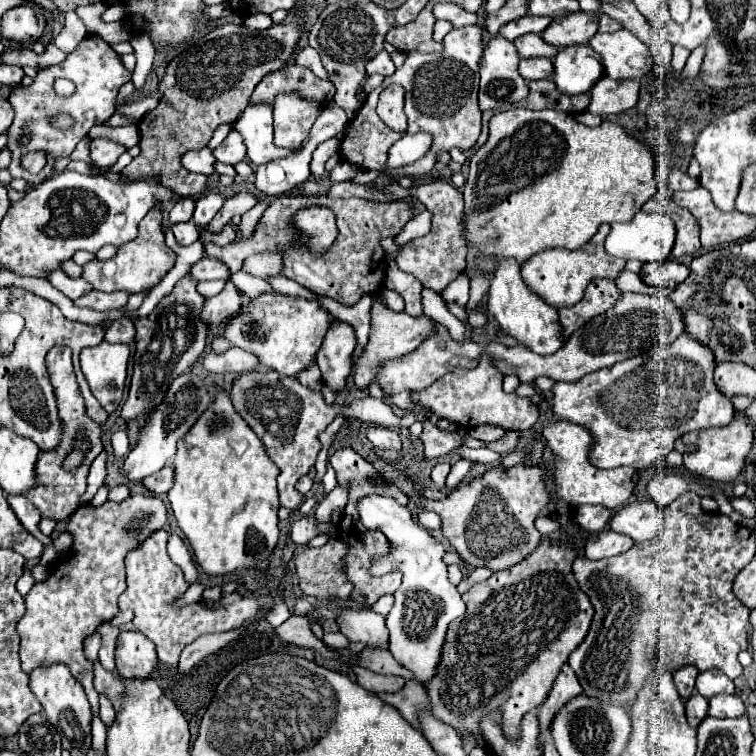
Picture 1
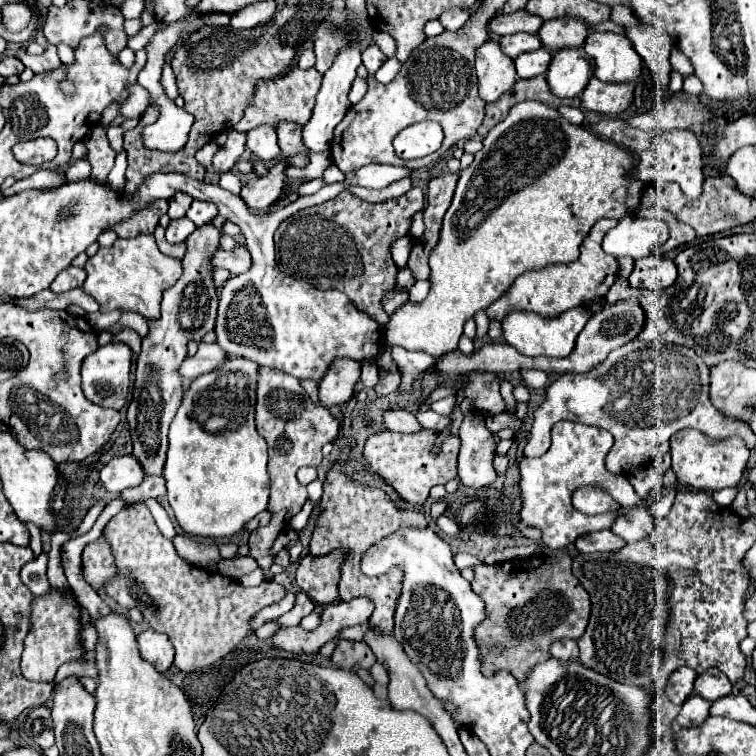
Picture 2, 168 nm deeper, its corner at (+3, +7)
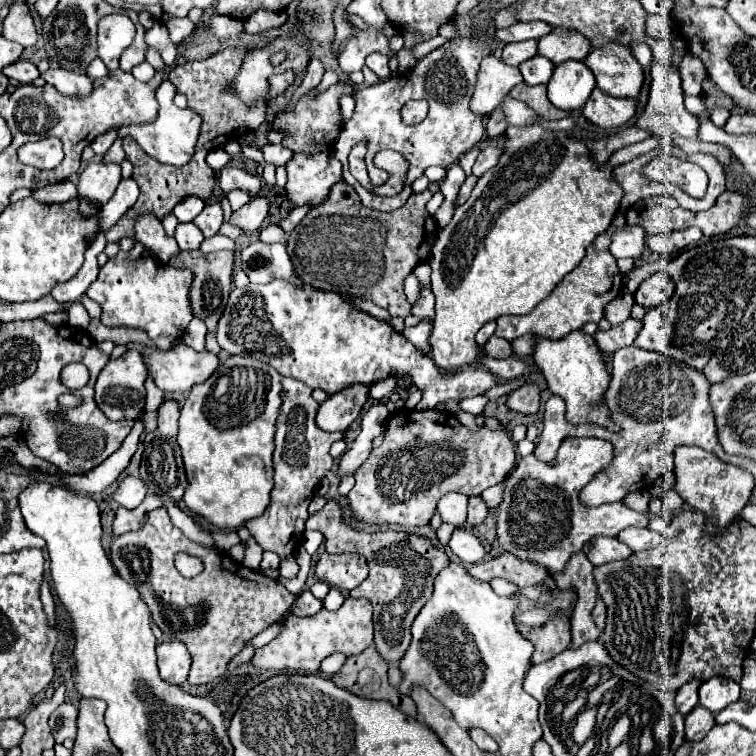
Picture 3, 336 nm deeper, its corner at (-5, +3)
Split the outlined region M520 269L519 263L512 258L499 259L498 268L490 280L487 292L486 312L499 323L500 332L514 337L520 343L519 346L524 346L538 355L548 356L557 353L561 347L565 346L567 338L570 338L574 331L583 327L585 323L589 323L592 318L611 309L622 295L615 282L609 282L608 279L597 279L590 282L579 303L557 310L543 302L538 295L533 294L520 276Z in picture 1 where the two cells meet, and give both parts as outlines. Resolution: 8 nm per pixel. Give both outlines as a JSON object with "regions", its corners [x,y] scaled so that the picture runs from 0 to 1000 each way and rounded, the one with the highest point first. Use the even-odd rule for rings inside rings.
{"regions":[[[[677,341],[660,343],[659,354],[648,370],[644,386],[643,413],[660,427],[661,439],[680,446],[688,454],[687,458],[693,458],[712,470],[731,470],[742,463],[750,451],[739,427],[738,410],[705,389],[688,365],[688,356],[687,348]]],[[[790,369],[780,373],[766,401],[738,409],[745,444],[754,447],[759,438],[771,433],[774,427],[779,427],[783,421],[808,409],[821,390],[815,374],[806,373],[804,369]]]]}

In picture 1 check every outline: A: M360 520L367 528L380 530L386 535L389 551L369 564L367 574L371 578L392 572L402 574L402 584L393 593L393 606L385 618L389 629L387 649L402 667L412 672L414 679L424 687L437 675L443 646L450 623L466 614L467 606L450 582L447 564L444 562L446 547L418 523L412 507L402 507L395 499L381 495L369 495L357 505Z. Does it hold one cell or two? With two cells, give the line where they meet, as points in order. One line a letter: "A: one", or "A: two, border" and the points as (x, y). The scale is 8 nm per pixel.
A: one

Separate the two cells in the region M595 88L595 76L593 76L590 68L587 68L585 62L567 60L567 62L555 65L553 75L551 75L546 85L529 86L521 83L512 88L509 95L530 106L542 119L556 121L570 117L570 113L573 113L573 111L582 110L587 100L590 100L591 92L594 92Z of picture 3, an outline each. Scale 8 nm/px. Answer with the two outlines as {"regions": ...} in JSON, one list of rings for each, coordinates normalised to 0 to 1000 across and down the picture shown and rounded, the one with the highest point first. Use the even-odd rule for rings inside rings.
{"regions":[[[[750,79],[734,86],[722,111],[724,130],[734,143],[758,149],[770,146],[786,122],[787,101],[772,81]]],[[[689,110],[677,116],[673,122],[677,130],[690,134],[694,139],[708,146],[717,157],[735,160],[749,155],[754,155],[754,149],[739,143],[734,143],[724,130],[722,112],[713,111],[700,114]]]]}

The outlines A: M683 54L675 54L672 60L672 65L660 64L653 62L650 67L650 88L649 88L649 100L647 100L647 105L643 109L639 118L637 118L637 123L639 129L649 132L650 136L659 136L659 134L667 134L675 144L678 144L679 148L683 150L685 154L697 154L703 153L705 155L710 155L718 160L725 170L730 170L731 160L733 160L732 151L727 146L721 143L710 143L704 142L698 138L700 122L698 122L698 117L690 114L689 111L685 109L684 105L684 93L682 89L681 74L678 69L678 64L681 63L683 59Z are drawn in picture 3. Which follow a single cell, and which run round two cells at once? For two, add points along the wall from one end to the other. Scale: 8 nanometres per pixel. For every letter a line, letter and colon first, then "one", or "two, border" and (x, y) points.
A: one

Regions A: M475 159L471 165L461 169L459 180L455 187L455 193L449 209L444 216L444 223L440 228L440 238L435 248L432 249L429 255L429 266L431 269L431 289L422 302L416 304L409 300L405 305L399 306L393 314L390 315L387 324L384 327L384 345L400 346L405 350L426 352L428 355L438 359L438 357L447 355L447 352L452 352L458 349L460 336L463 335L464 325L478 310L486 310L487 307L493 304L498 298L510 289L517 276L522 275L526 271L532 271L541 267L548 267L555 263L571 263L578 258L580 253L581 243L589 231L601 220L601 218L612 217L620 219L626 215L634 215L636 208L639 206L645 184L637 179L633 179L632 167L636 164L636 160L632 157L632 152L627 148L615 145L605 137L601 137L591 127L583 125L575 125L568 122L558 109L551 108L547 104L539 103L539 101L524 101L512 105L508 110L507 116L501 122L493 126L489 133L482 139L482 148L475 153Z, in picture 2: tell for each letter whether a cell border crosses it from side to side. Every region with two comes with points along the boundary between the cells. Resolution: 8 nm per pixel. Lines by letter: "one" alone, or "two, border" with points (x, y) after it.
A: one

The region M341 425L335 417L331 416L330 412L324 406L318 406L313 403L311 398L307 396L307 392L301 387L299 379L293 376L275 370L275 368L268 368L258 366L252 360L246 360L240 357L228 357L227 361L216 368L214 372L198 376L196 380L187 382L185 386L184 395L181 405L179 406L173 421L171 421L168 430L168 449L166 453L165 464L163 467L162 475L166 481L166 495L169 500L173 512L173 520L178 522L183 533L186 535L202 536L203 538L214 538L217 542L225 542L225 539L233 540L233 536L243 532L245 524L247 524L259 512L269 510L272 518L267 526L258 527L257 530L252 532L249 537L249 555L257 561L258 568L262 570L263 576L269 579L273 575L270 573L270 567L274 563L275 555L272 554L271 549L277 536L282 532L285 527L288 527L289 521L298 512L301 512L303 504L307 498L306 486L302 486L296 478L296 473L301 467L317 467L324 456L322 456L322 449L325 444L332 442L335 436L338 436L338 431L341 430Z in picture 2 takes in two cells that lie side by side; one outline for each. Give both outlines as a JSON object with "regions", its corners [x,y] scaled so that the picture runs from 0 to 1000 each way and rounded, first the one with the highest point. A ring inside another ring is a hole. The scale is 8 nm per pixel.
{"regions":[[[[302,472],[300,478],[286,487],[283,492],[262,497],[259,503],[247,505],[239,536],[237,537],[222,569],[222,594],[214,628],[220,636],[220,655],[229,677],[229,688],[235,690],[246,708],[283,712],[287,717],[298,717],[298,713],[308,714],[308,709],[321,704],[327,693],[343,677],[354,675],[357,657],[357,630],[354,626],[354,589],[348,577],[340,571],[337,549],[339,509],[341,509],[343,484],[333,476],[317,472]]],[[[344,484],[341,509],[339,509],[339,530],[336,549],[340,571],[348,577],[354,589],[354,626],[357,630],[357,657],[354,675],[360,685],[353,696],[341,697],[329,710],[329,734],[340,742],[348,762],[356,766],[361,761],[357,750],[364,734],[358,726],[366,709],[394,677],[398,677],[406,659],[405,643],[399,643],[392,632],[398,618],[419,618],[429,603],[426,594],[439,585],[451,569],[448,557],[438,550],[429,537],[421,537],[406,524],[398,512],[396,501],[364,489]]]]}

